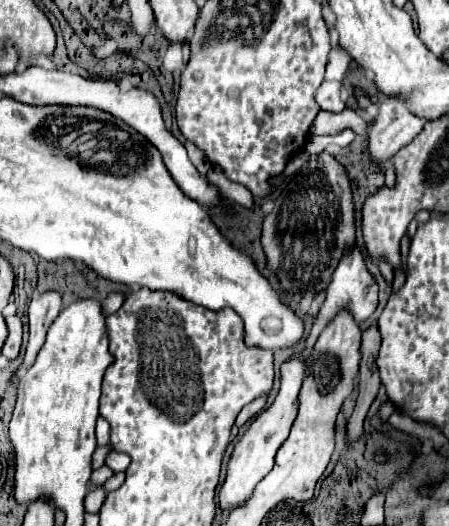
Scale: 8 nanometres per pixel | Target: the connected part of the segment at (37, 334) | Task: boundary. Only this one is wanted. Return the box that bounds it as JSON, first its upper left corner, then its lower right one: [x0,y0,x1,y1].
[21,290,63,366]

